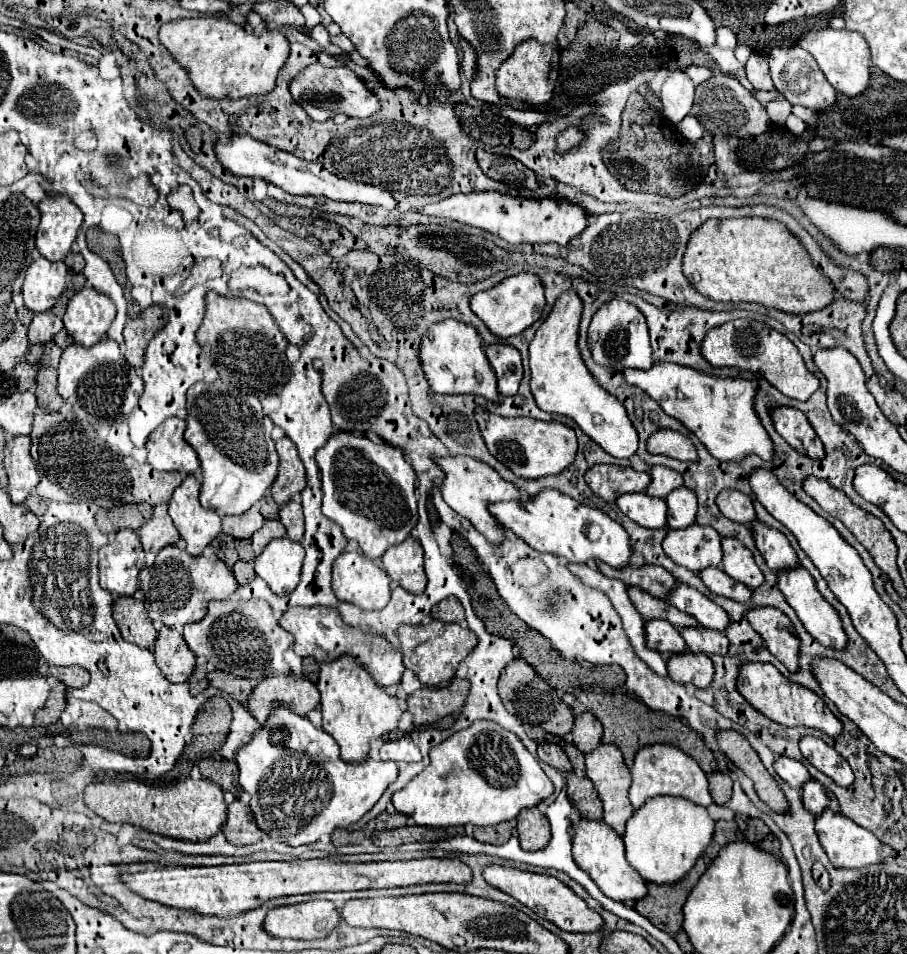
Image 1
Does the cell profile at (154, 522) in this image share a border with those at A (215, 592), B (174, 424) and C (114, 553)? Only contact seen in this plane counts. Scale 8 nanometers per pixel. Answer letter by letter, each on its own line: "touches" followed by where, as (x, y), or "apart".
A: touches (166, 546)
B: apart
C: touches (140, 542)

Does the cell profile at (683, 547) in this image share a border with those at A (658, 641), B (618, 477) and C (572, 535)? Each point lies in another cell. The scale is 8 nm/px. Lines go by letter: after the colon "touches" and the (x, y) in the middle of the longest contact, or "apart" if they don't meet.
A: apart
B: apart
C: apart

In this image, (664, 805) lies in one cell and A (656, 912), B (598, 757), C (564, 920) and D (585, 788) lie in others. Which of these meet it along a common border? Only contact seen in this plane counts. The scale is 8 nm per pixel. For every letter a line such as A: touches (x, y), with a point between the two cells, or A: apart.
A: touches (675, 881)
B: touches (626, 822)
C: apart
D: apart

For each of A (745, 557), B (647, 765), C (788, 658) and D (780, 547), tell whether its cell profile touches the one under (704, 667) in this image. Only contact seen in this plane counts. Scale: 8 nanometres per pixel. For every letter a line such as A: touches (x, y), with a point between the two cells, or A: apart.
A: apart
B: apart
C: apart
D: apart

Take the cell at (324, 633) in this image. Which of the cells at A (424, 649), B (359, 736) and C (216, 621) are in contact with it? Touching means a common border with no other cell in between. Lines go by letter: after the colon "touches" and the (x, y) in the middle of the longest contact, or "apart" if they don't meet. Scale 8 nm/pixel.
A: touches (402, 658)
B: touches (359, 664)
C: touches (286, 630)

